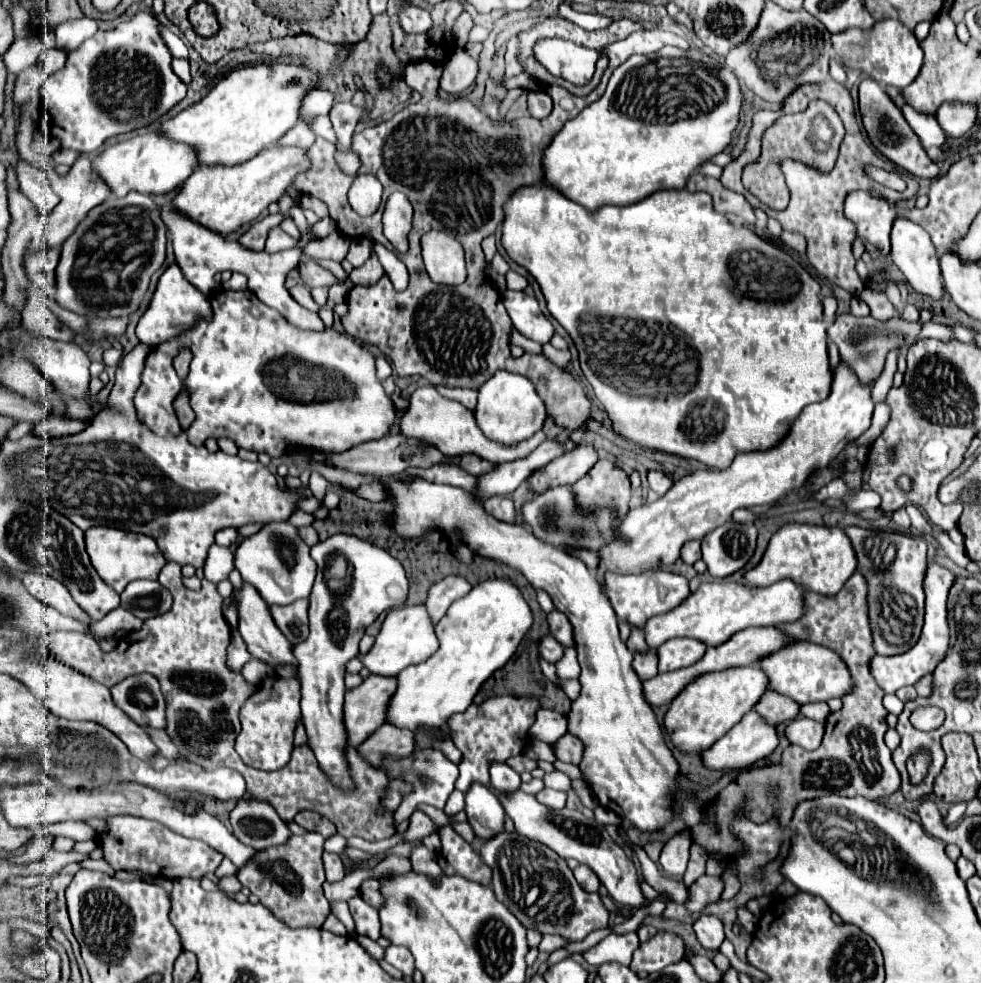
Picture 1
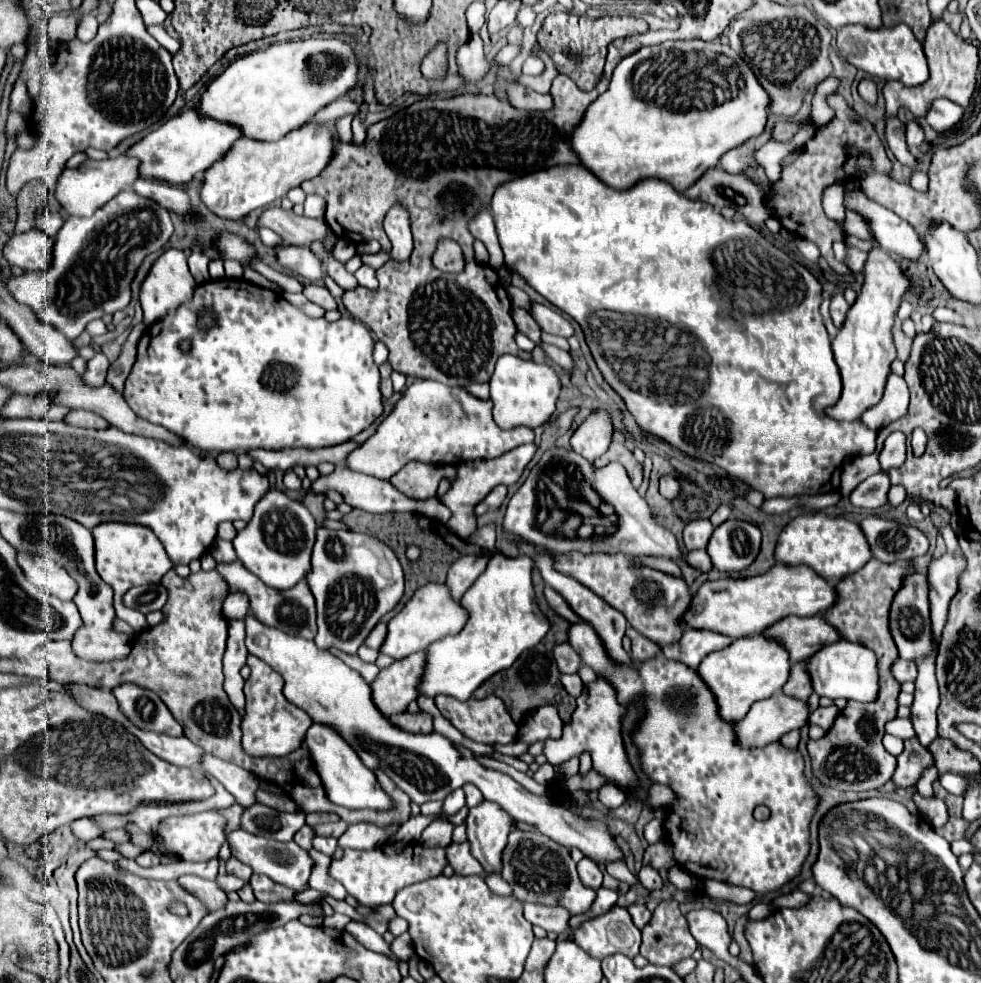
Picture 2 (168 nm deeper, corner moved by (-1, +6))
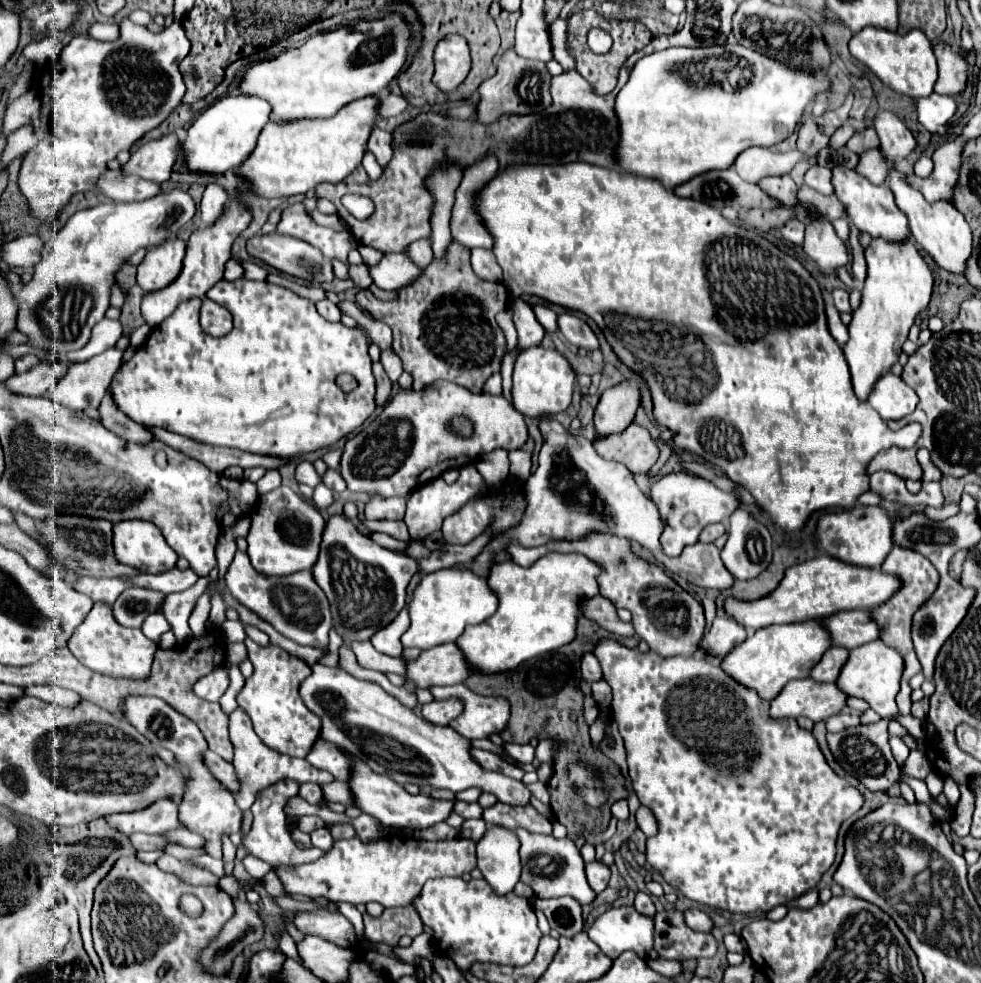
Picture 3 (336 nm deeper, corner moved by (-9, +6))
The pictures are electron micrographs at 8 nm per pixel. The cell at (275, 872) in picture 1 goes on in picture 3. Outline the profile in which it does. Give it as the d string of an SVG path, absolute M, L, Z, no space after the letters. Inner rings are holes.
M302 816L300 820L298 820L298 828L300 830L304 830L304 832L314 832L316 828L322 828L322 826L326 826L318 816Z

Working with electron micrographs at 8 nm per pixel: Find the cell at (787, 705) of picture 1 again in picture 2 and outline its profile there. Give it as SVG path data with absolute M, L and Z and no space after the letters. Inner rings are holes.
M796 662L792 664L790 670L790 678L784 686L784 694L794 696L798 700L808 700L808 696L812 694L812 680L808 676L808 668L806 662Z

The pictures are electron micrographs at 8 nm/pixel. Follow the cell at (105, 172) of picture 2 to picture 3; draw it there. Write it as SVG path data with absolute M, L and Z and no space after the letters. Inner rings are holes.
M166 134L158 140L150 140L130 154L130 160L122 164L122 172L136 174L150 182L166 182L172 172L176 148L178 148L176 134Z

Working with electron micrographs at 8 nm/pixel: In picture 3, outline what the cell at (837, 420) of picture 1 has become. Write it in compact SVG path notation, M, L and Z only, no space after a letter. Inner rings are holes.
M874 238L870 242L870 246L866 248L866 262L868 262L868 278L866 278L866 286L862 290L862 302L852 312L852 322L848 324L850 338L844 344L844 348L842 348L844 356L846 356L846 362L850 366L854 392L856 392L856 396L858 396L860 402L868 400L868 396L874 390L876 382L884 374L888 374L892 370L892 366L898 362L898 358L902 354L902 344L908 338L908 330L914 324L918 312L928 306L930 294L932 294L932 286L934 286L932 272L926 266L926 262L920 256L920 252L914 248L912 240L894 244L894 242L886 242L882 238Z

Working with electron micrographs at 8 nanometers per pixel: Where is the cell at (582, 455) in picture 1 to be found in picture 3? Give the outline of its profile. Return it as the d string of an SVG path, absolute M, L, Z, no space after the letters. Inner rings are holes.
M622 382L600 396L594 412L596 438L606 438L624 432L640 406L640 392L634 382Z

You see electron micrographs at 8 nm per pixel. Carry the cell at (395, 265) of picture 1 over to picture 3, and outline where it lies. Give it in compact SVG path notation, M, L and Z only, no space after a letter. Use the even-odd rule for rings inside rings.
M358 244L358 252L362 254L366 264L378 264L378 260L384 256L380 250L374 250L372 246L364 246L364 244Z

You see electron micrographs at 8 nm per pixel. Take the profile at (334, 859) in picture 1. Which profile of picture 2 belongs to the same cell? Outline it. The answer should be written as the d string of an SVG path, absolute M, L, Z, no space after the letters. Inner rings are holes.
M314 836L312 846L314 846L318 852L324 852L324 854L332 856L332 854L336 852L338 840L336 840L336 838L326 838L326 836Z

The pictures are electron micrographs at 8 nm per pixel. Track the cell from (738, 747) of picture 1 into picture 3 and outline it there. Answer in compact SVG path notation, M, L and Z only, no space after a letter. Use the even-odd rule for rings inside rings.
M812 678L792 680L770 702L772 718L810 718L826 720L844 708L846 694L836 684L816 684Z

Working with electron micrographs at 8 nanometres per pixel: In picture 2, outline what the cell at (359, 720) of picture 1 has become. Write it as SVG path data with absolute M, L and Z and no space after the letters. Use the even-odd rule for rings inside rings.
M416 652L384 668L372 686L372 700L384 716L404 712L418 698L418 686L426 666L426 652Z

